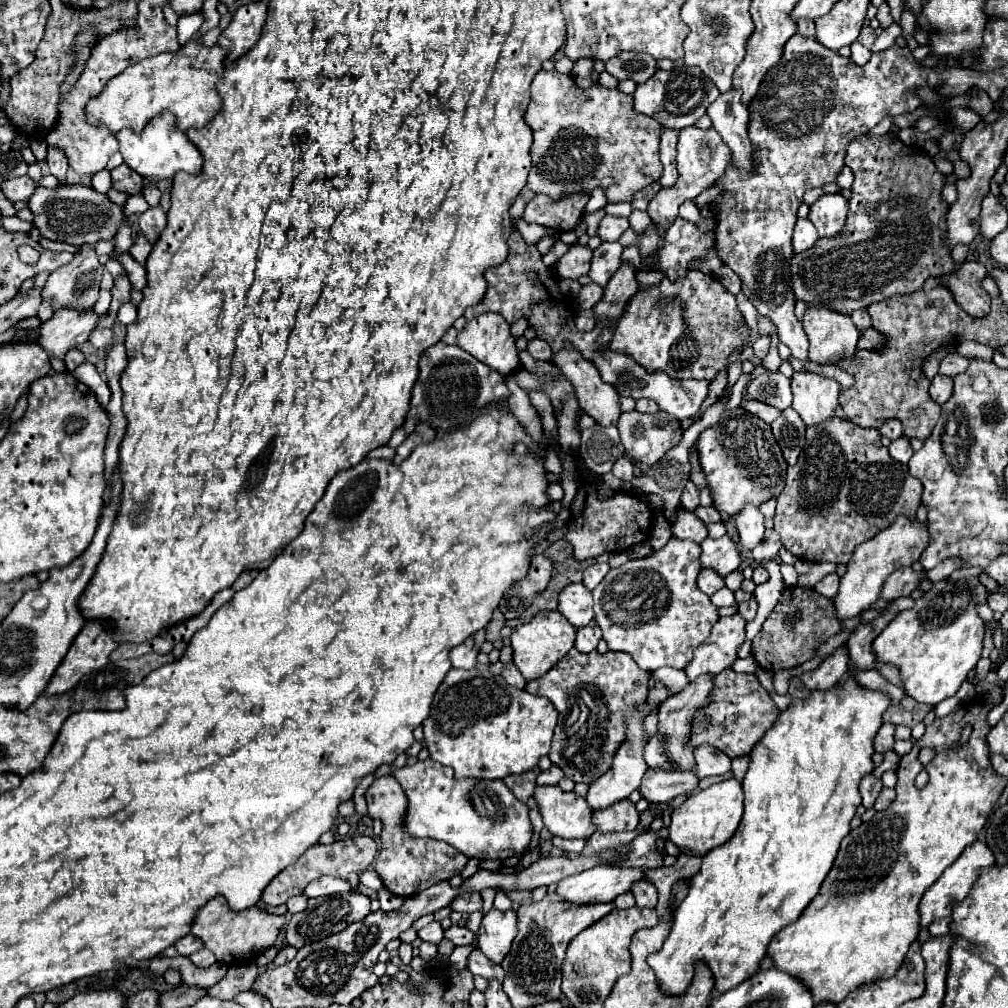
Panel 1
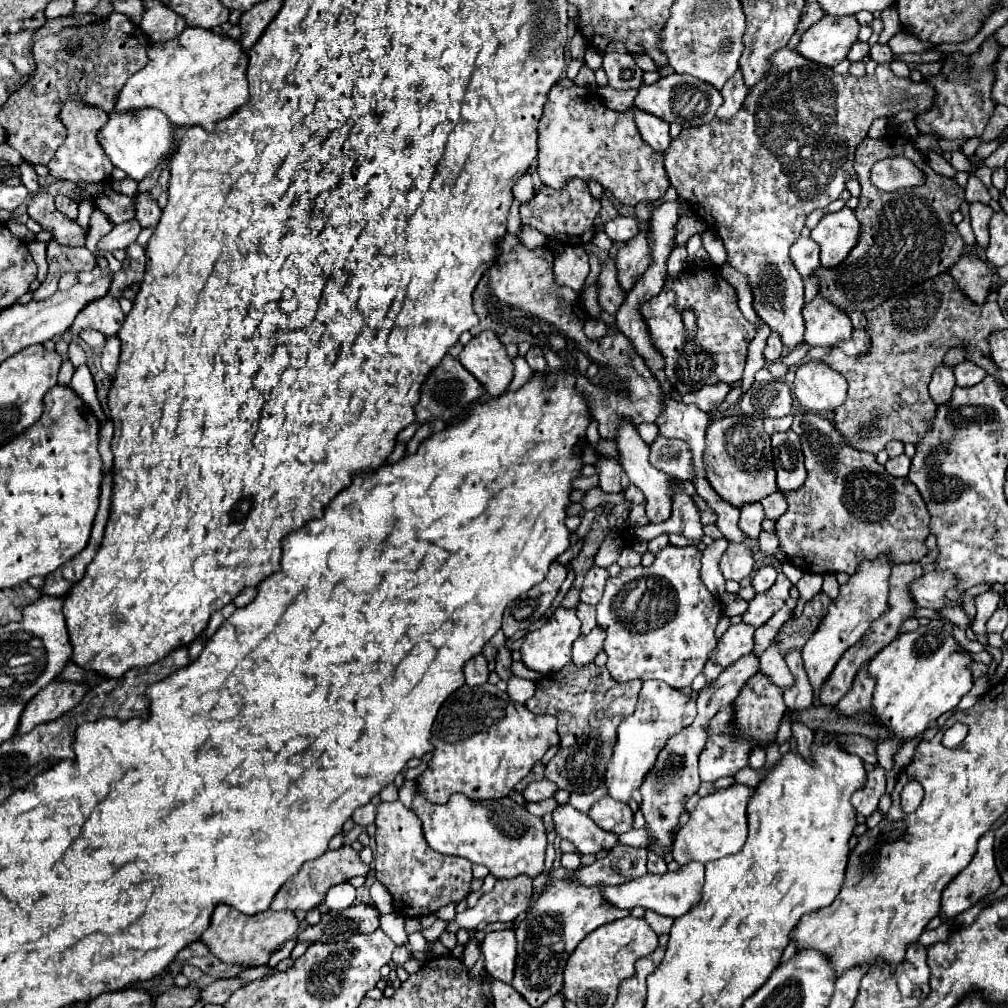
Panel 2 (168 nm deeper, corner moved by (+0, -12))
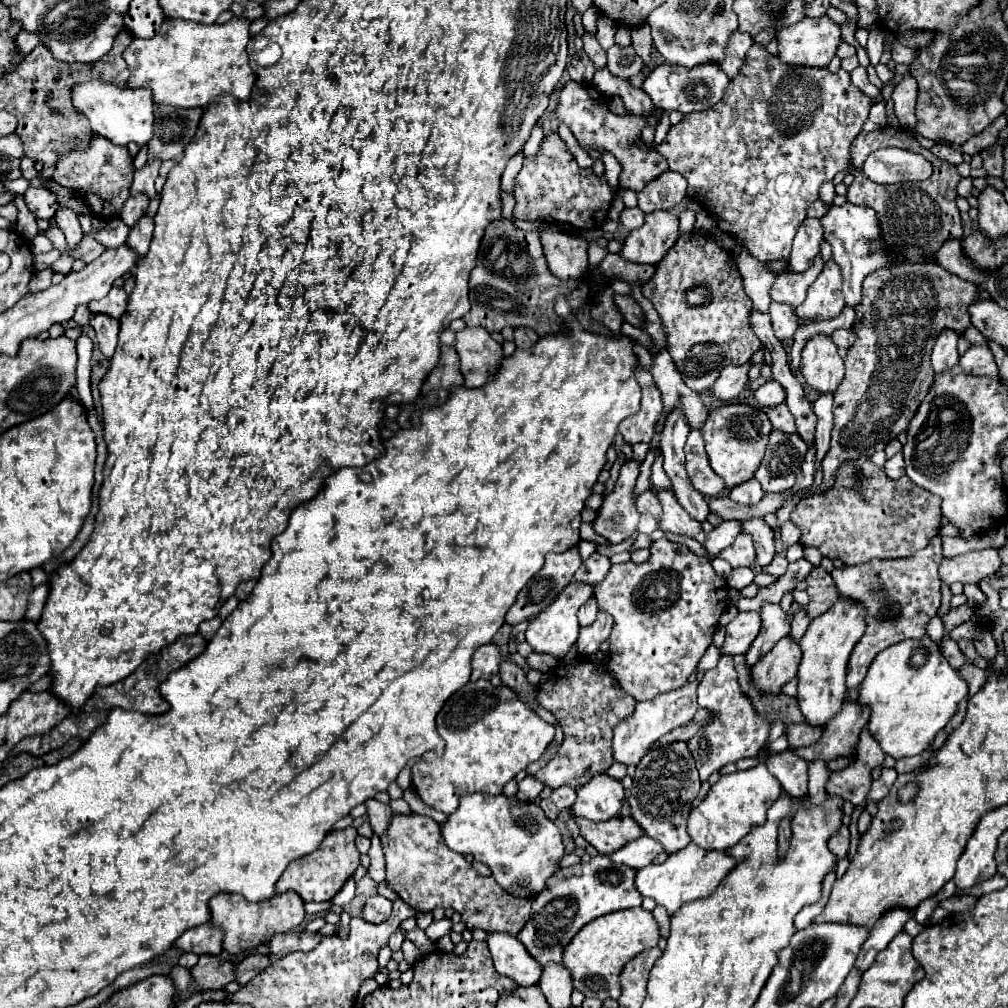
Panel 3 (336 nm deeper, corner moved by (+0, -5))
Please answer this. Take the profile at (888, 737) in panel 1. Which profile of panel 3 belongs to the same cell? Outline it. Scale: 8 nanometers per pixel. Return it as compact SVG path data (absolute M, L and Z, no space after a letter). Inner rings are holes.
M792 724L786 728L786 738L790 748L802 748L802 746L810 746L812 742L816 742L822 736L820 728L812 728L810 724Z

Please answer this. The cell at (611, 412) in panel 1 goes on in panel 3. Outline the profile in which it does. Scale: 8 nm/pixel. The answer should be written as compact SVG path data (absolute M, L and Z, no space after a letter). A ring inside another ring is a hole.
M654 490L658 494L658 500L664 508L664 516L660 520L660 528L662 530L672 530L684 536L690 536L694 540L698 540L700 544L706 540L706 532L702 528L702 524L698 520L694 520L680 504L678 500L674 500L674 494L668 490Z

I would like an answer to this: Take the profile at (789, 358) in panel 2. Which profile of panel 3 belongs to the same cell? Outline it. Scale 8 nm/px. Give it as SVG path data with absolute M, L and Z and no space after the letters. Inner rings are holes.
M836 330L832 334L832 340L834 340L834 344L838 348L850 348L854 344L854 340L856 340L856 334L852 330Z

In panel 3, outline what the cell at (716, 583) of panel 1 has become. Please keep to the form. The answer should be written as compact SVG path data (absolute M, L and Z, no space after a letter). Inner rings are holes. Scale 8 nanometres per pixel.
M722 520L718 528L714 528L706 542L704 542L704 548L708 552L708 558L716 558L718 552L726 546L730 546L730 542L742 532L742 522L738 520Z

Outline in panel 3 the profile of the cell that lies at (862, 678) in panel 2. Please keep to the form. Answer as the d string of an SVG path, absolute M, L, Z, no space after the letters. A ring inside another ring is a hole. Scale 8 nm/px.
M844 702L840 714L828 722L824 736L818 744L794 750L804 760L836 760L844 756L854 756L860 740L862 728L868 724L870 710L856 702Z

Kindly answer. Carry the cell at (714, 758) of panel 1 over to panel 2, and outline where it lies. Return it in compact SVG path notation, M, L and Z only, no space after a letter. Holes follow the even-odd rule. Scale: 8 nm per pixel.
M710 735L700 753L700 779L712 783L720 777L736 775L748 765L752 747L752 743L732 739L730 735Z

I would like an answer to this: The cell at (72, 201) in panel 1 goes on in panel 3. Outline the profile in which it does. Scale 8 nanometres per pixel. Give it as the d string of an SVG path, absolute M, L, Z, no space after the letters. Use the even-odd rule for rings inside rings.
M30 186L24 192L24 200L28 210L36 216L36 218L44 218L44 220L52 220L52 216L56 214L56 196L52 192L48 192L42 186Z

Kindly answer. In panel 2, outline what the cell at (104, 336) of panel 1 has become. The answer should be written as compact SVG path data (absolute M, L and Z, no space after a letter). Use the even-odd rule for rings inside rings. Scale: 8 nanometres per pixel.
M86 329L86 331L82 331L82 341L86 341L92 349L98 349L100 345L104 345L104 341L106 341L106 337L102 335L102 333L98 333L98 331L94 331L94 329Z

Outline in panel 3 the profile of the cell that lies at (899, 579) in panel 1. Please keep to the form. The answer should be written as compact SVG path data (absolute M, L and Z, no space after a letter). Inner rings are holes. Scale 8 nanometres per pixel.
M984 548L978 552L956 556L956 558L944 558L938 574L946 584L952 584L952 582L978 584L982 578L998 572L1000 566L1002 566L1002 560L998 554L998 548Z

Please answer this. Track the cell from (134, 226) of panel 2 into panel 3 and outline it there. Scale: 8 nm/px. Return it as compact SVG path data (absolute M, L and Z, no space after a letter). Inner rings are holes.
M138 194L138 196L130 196L120 212L120 218L128 224L128 226L134 226L144 214L146 214L146 208L150 204L150 198L146 194Z

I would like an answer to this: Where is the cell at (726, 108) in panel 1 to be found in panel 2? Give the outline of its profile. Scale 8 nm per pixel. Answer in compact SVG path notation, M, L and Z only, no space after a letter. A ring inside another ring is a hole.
M736 71L736 73L728 79L728 83L722 87L724 103L722 103L722 105L718 107L718 111L716 111L716 119L726 121L726 119L734 117L734 113L740 111L740 107L742 107L742 103L744 103L744 99L746 99L746 93L748 93L748 89L746 89L746 85L744 85L744 81L742 81L742 73Z

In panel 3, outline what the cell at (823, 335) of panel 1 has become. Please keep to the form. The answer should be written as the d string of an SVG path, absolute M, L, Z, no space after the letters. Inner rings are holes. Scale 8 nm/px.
M830 258L818 278L810 284L806 292L806 300L796 308L796 314L802 320L830 320L836 318L844 308L844 296L842 296L842 272L838 264Z

